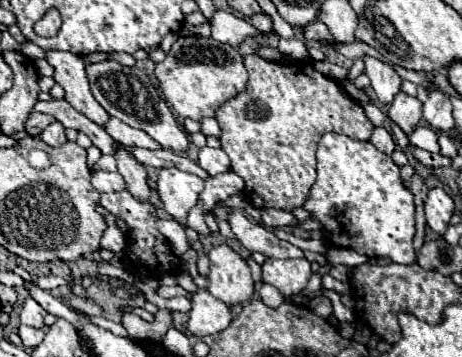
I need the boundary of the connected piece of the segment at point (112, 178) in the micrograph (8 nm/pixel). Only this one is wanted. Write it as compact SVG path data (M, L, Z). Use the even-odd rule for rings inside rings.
M93 171L91 173L91 185L99 191L121 191L125 187L125 181L121 177L121 173L109 173L109 171Z

